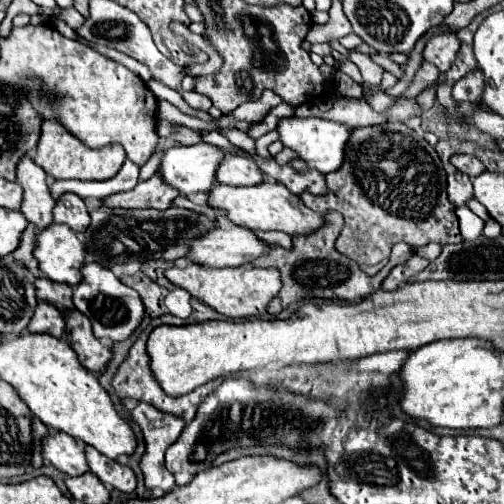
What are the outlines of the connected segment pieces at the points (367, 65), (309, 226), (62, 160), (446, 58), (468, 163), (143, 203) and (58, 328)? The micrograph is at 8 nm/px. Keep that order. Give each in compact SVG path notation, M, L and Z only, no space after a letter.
M350 52L348 58L358 66L360 74L362 74L362 80L364 80L366 84L374 84L374 86L380 84L380 80L382 80L382 68L380 68L378 64L374 64L366 54Z
M264 180L262 184L256 186L226 186L226 184L212 184L208 190L208 206L226 212L226 218L230 218L238 226L246 226L254 232L260 230L282 230L290 236L294 234L310 234L316 228L324 224L322 214L306 208L298 196L288 192L286 186L274 182L274 180Z
M46 120L46 122L42 122L42 132L40 132L40 138L38 138L38 144L34 148L32 158L54 180L60 180L60 178L108 180L108 178L118 174L118 170L122 168L122 164L126 160L126 154L118 144L104 146L100 150L92 150L92 148L84 146L80 140L76 140L74 136L70 136L70 132L62 124L58 124L54 120Z
M440 34L428 40L426 48L424 48L424 60L434 64L440 72L448 72L450 64L456 58L456 52L460 48L460 42L456 38L456 34Z
M468 154L452 156L450 162L456 166L456 170L460 170L460 172L464 172L464 174L468 174L468 176L480 176L480 174L486 170L484 164L482 164L478 158L468 156Z
M152 176L146 182L138 182L128 192L112 194L100 200L102 208L156 208L166 210L170 208L172 200L178 196L178 190L166 186L160 176Z
M40 300L38 302L38 308L34 310L34 316L32 316L32 320L30 320L30 332L40 332L40 334L44 334L44 332L48 332L48 334L52 334L52 336L56 336L56 338L60 338L64 332L64 326L62 326L62 314L58 312L58 308L54 308L52 304L46 304L44 300Z

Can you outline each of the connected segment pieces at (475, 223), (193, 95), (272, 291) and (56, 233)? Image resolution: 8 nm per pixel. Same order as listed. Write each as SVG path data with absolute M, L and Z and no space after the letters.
M468 206L456 208L456 216L460 220L460 234L464 236L464 242L472 242L472 240L476 240L476 238L482 236L484 220L478 218Z
M180 90L180 94L196 110L210 110L210 106L212 106L210 98L204 96L204 94L198 94L198 92L182 92L182 90Z
M188 264L186 268L166 270L166 278L176 286L188 290L194 298L212 306L220 314L230 318L242 316L262 316L268 314L268 304L278 296L280 272L274 268L238 266L238 268L202 268L202 264Z
M50 224L42 232L36 232L34 258L40 262L40 270L54 282L66 282L70 286L82 280L80 266L84 264L84 244L68 226Z

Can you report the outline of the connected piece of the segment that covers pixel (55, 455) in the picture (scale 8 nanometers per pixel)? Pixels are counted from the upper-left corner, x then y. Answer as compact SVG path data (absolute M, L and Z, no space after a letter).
M48 432L42 438L42 456L68 476L78 476L88 470L84 446L66 432Z

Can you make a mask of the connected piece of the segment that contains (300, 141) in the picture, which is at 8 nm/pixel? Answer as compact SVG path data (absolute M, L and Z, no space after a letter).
M292 116L292 118L280 118L276 124L276 132L278 132L280 142L286 148L294 150L302 160L306 160L308 166L316 168L322 174L328 174L328 172L334 172L336 168L340 168L340 164L344 160L344 146L346 146L350 128L344 124L338 124L338 122L322 120L322 118Z

